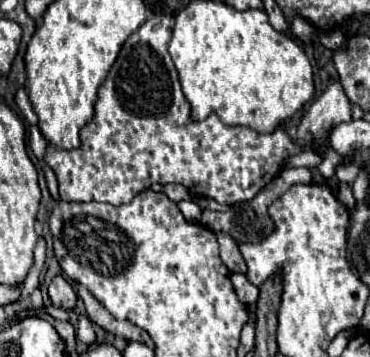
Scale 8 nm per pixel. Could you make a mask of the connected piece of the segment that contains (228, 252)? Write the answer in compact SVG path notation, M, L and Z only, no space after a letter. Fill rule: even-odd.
M219 233L217 235L217 241L219 241L219 247L221 247L221 261L233 271L233 273L247 273L247 265L245 265L245 259L239 251L239 245L225 233Z

